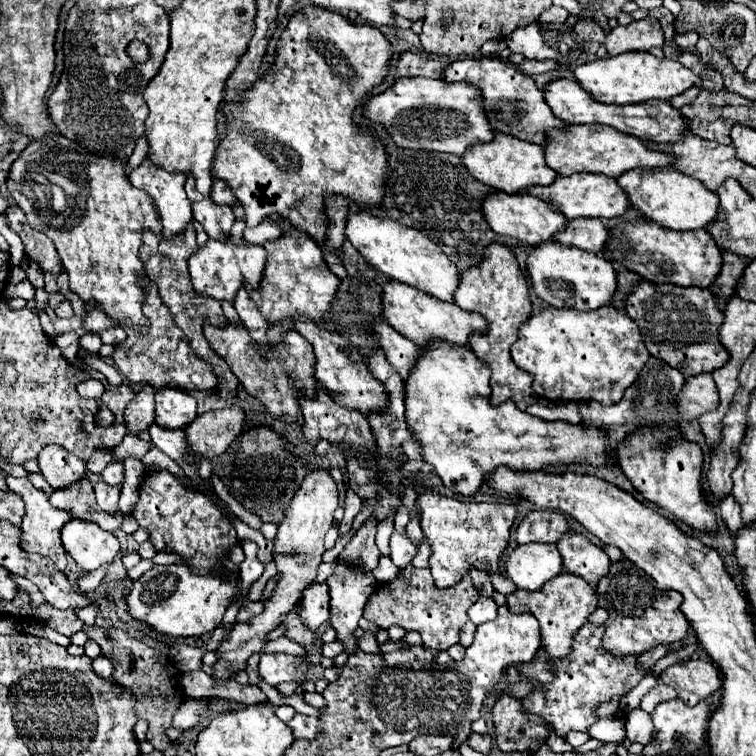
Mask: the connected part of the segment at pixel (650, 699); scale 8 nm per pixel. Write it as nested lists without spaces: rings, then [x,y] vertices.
[[[658,683],[656,687],[652,687],[644,697],[642,697],[642,703],[640,703],[640,709],[650,713],[658,703],[662,701],[670,701],[676,697],[676,691],[664,683]]]

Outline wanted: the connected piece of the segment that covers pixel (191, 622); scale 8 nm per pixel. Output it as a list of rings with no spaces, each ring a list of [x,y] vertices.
[[[154,565],[140,579],[134,581],[126,597],[128,611],[134,619],[146,621],[156,631],[172,637],[196,637],[220,625],[228,605],[240,593],[240,577],[234,575],[232,585],[222,575],[192,573],[188,565]]]

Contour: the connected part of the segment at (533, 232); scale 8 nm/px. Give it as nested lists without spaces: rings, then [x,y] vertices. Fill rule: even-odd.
[[[496,191],[496,193],[492,193],[492,197],[490,195],[486,197],[482,211],[494,233],[514,237],[514,239],[534,245],[534,247],[550,241],[554,235],[562,233],[562,229],[566,229],[566,225],[568,225],[568,219],[562,217],[562,213],[550,209],[550,205],[546,205],[546,201],[542,201],[534,195],[528,195],[528,193],[526,195],[508,195],[508,193]]]

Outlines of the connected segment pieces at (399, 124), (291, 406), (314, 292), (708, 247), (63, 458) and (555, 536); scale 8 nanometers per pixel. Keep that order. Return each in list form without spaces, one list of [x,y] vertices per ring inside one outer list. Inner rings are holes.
[[[402,77],[384,93],[372,97],[364,105],[364,117],[382,123],[392,135],[398,147],[444,151],[464,155],[464,151],[476,143],[490,143],[494,129],[486,121],[482,109],[482,95],[474,85],[448,83],[444,79],[426,77]]]
[[[226,321],[224,327],[214,327],[210,323],[204,323],[204,337],[208,339],[210,347],[230,365],[232,373],[246,387],[246,391],[258,397],[276,419],[284,423],[296,421],[298,393],[312,397],[318,387],[314,379],[314,353],[310,343],[300,333],[290,329],[284,335],[282,343],[260,345],[250,337],[248,329],[242,323]]]
[[[296,229],[294,233],[286,233],[286,237],[266,241],[264,247],[268,251],[268,257],[260,287],[258,289],[250,285],[244,287],[252,295],[254,303],[258,305],[266,321],[272,325],[284,317],[294,317],[296,313],[304,313],[312,321],[318,321],[322,325],[324,313],[330,309],[334,293],[340,285],[340,279],[328,269],[324,261],[322,249],[306,233]]]
[[[640,219],[636,223],[618,223],[610,231],[604,257],[610,261],[618,261],[620,267],[634,271],[648,281],[674,283],[680,287],[686,285],[686,275],[692,277],[692,283],[696,287],[710,287],[722,267],[720,249],[714,237],[706,233],[706,229],[678,233],[646,219]]]
[[[46,445],[42,447],[38,455],[40,473],[44,479],[54,487],[66,487],[82,477],[86,477],[86,463],[74,457],[72,453],[66,453],[60,445]]]
[[[532,511],[516,527],[516,541],[524,543],[556,543],[570,529],[560,511]]]

